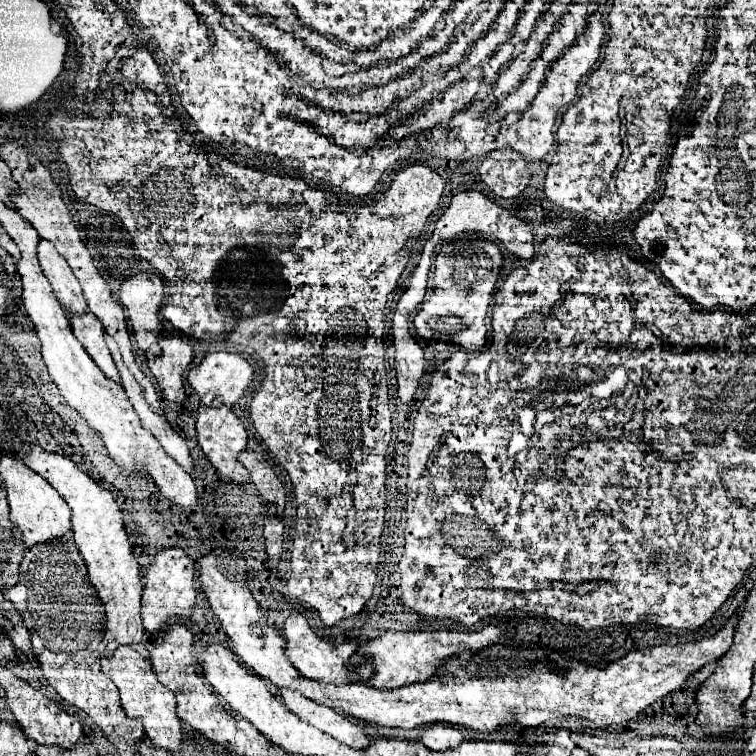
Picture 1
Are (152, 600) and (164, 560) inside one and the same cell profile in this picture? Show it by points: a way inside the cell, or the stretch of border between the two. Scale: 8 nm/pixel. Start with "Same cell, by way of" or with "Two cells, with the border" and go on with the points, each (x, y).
Same cell, by way of (157, 592)

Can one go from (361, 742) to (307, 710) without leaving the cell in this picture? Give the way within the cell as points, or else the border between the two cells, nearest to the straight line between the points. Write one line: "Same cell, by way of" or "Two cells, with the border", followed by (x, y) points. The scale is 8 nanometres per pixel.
Same cell, by way of (312, 717)

